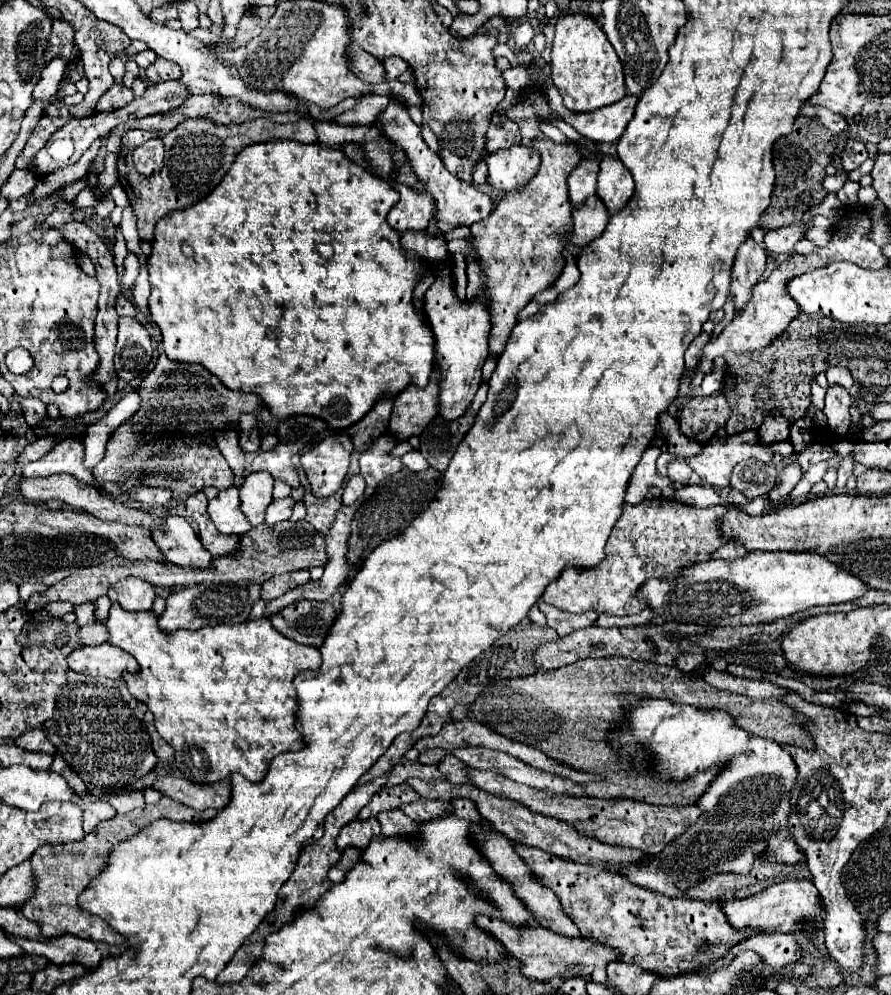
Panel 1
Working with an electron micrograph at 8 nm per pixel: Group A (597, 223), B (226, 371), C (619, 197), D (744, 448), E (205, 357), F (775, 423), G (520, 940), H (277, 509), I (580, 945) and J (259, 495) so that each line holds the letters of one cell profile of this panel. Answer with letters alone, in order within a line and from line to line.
A
B E
C
D
F
G I
H
J

